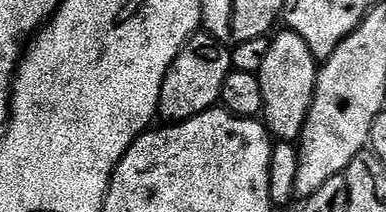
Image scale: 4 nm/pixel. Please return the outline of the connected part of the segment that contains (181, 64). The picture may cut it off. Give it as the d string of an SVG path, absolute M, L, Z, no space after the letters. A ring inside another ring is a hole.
M196 33L195 37L183 47L177 60L169 68L161 84L158 117L164 123L184 122L206 110L216 109L220 105L225 80L232 72L231 50L224 43L208 36Z

